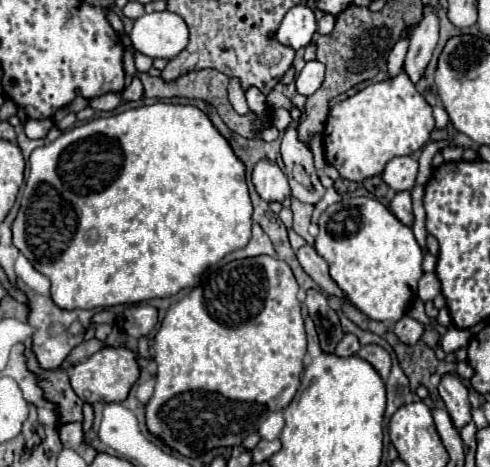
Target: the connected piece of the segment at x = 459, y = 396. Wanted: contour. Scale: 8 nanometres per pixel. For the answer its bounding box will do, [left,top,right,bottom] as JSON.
[439,374,471,430]

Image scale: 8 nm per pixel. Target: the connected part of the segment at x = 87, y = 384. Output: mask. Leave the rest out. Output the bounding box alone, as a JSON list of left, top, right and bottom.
[69,348,139,402]

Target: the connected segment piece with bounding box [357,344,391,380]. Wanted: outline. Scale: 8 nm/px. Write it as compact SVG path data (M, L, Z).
M367 344L367 346L363 346L357 354L359 354L361 358L365 358L365 360L381 374L383 380L389 376L391 356L389 356L389 352L387 352L383 346L379 346L379 344Z

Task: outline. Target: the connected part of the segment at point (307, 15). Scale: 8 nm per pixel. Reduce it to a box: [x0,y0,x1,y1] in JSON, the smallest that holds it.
[275,4,317,50]

